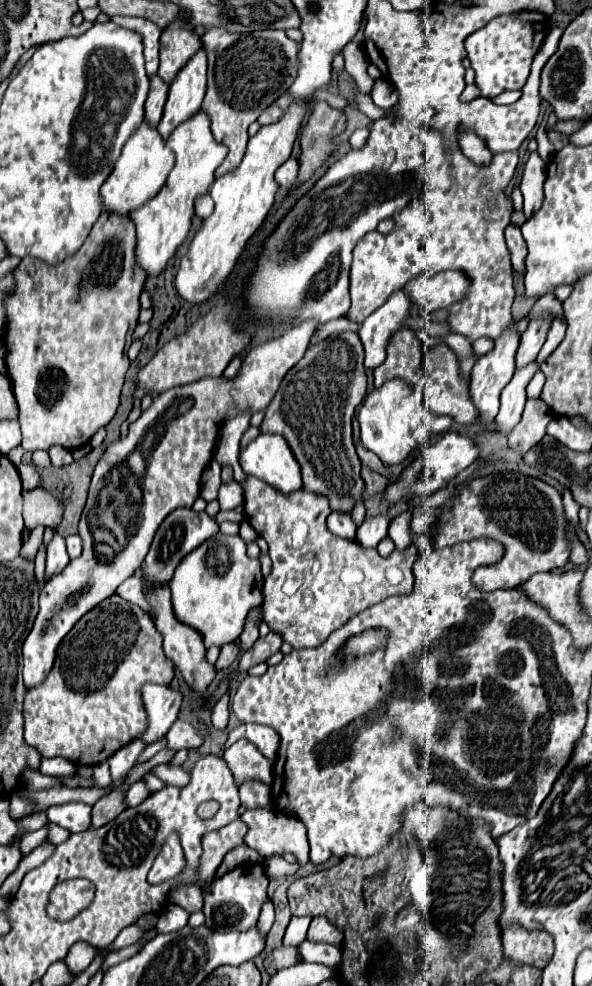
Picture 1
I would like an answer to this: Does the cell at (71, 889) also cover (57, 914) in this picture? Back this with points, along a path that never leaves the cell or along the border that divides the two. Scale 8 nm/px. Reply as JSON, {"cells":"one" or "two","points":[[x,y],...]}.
{"cells":"one","points":[[67,913]]}

